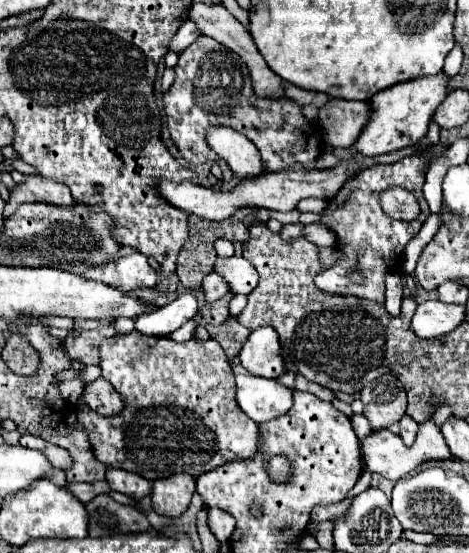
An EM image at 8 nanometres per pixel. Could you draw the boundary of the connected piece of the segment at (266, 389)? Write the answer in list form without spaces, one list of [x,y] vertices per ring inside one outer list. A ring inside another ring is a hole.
[[[254,375],[236,377],[236,401],[240,409],[250,415],[258,425],[288,413],[292,407],[292,389],[284,387],[276,379],[264,379]]]

